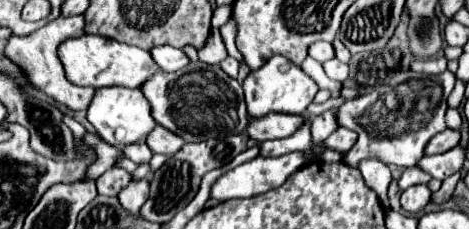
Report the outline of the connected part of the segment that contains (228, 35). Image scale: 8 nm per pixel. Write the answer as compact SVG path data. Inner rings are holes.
M231 19L227 25L223 25L223 29L221 29L221 37L223 37L223 43L225 43L229 55L235 57L239 63L245 63L243 55L241 55L239 49L235 47L235 23L233 23L233 19Z

